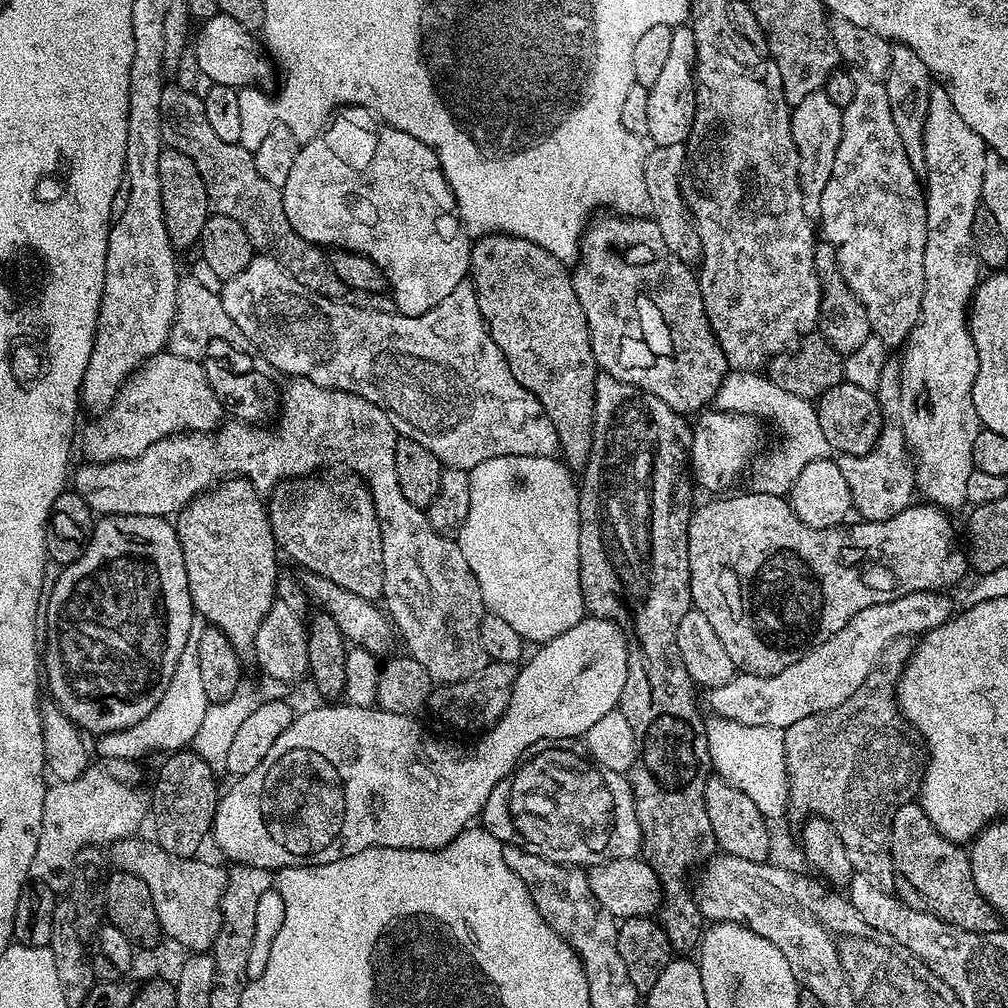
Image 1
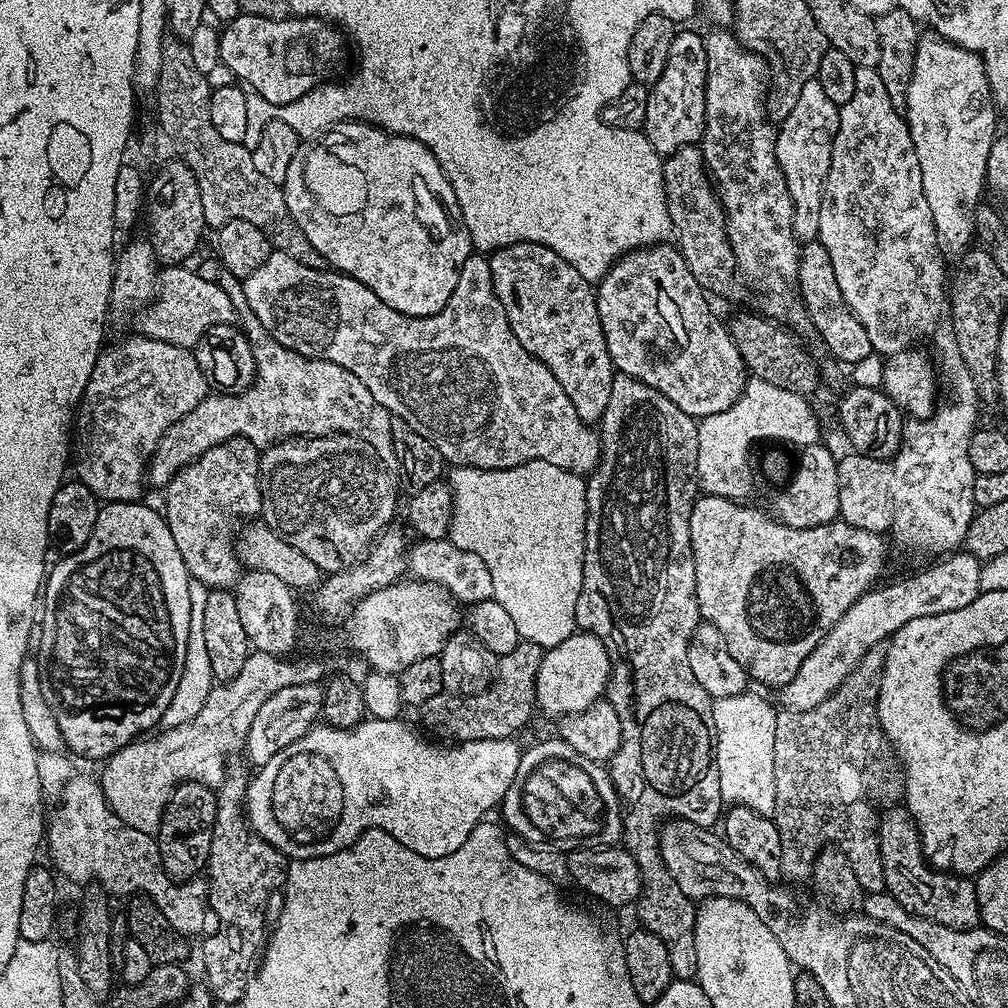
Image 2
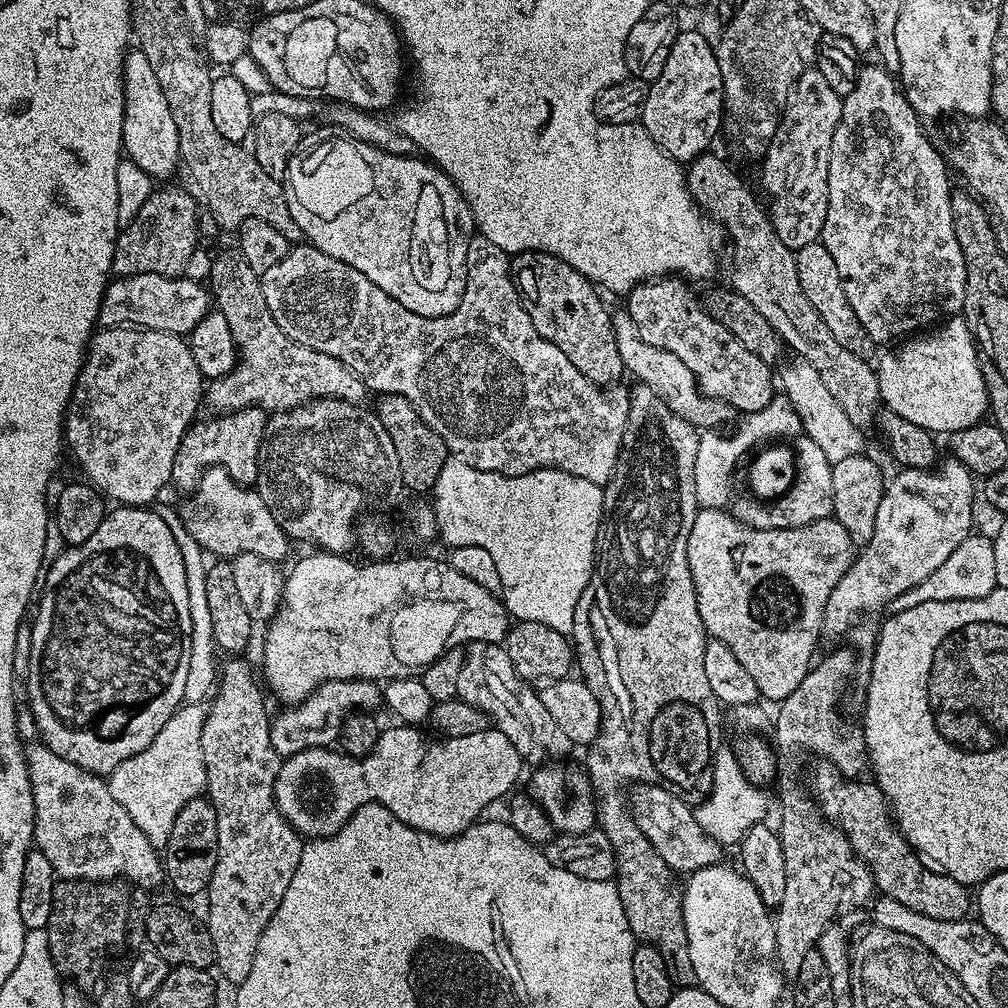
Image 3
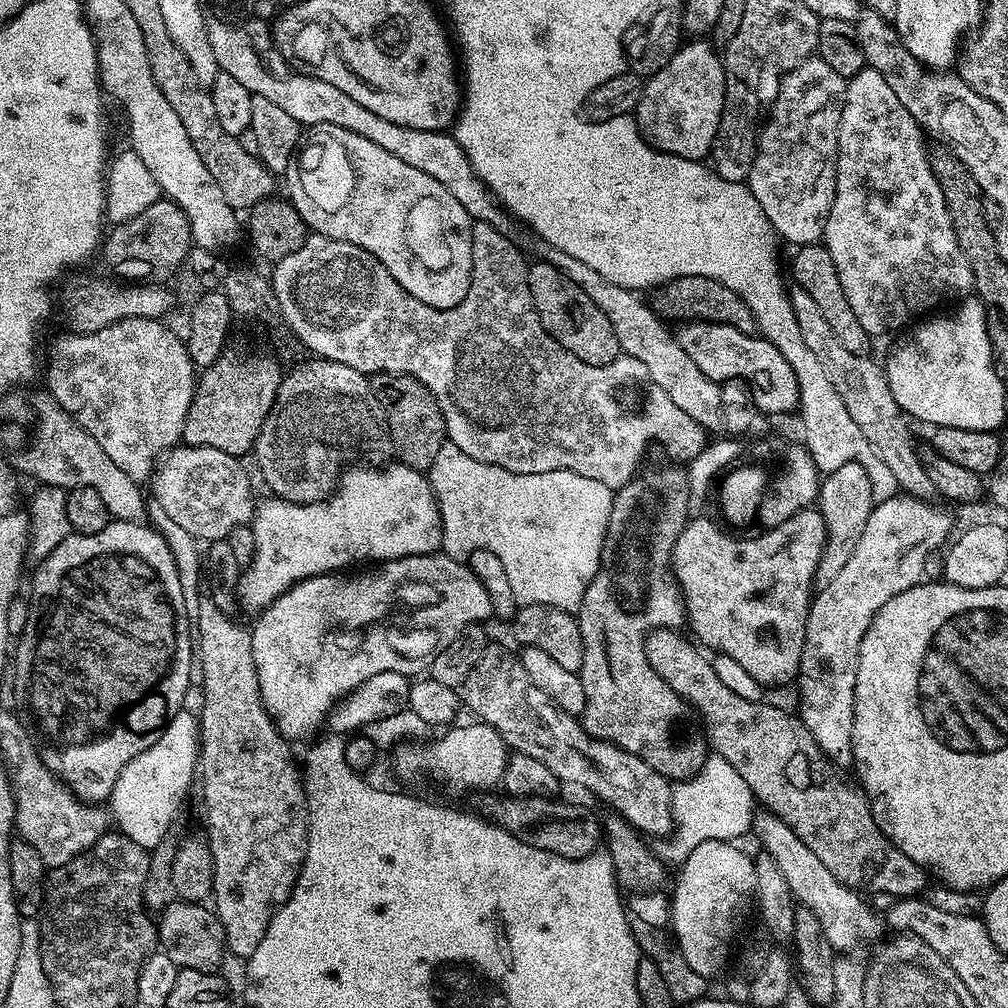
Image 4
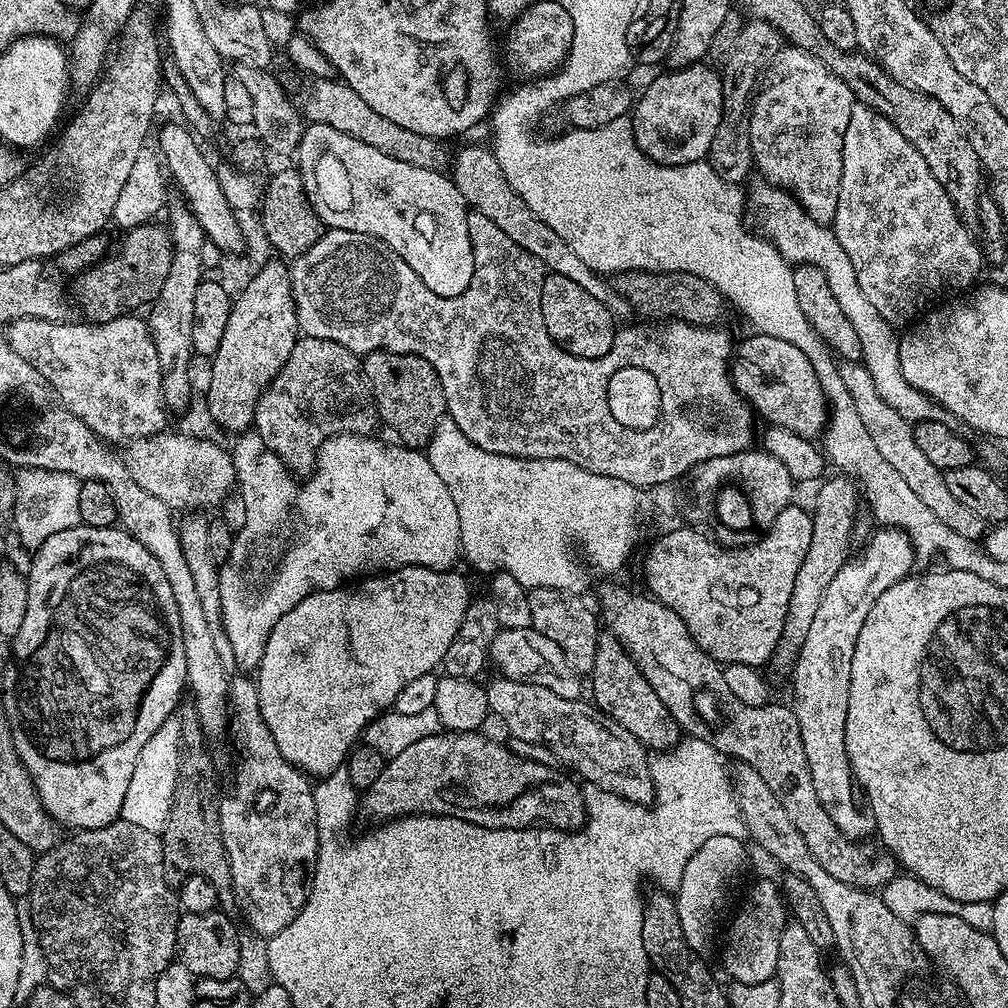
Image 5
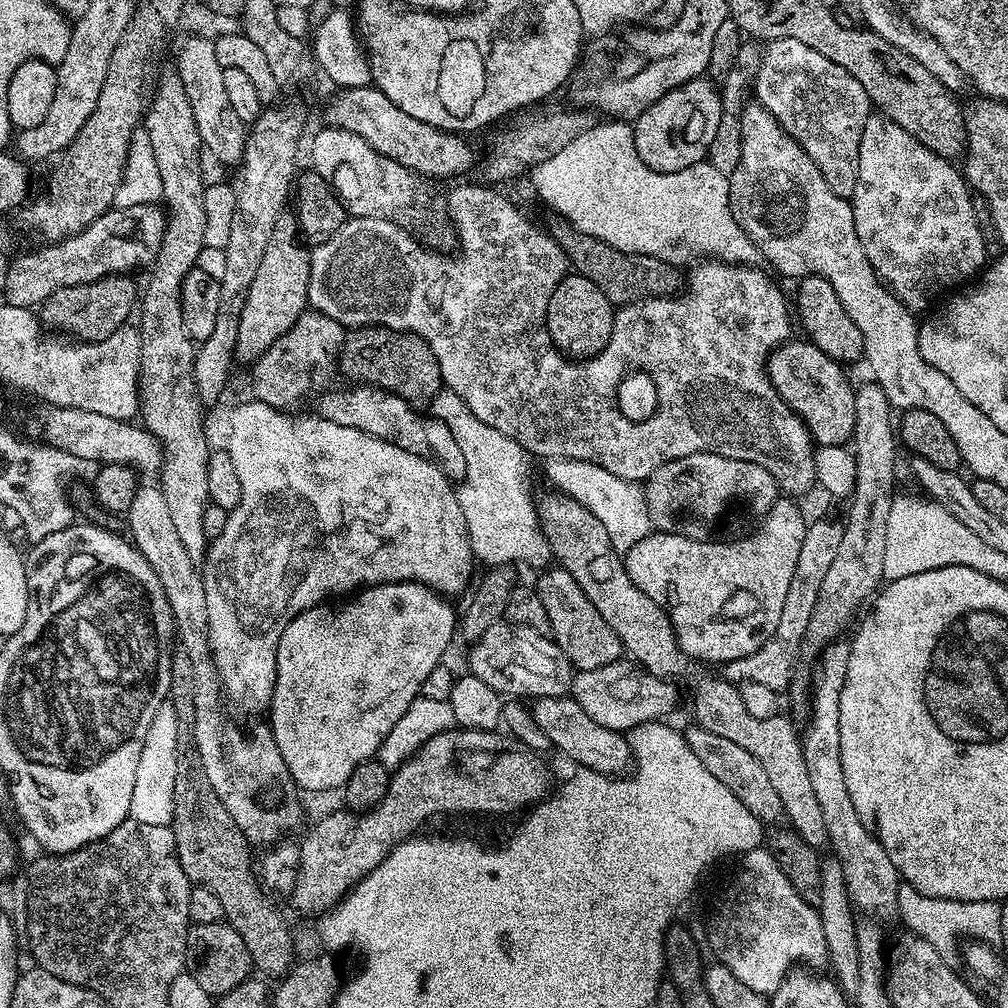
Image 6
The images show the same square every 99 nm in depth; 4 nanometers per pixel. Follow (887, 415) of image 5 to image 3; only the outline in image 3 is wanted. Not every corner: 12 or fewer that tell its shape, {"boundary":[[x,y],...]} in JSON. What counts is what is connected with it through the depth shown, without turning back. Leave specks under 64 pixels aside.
{"boundary":[[722,157],[686,168],[732,235],[727,283],[868,430],[875,367],[850,354],[798,282],[795,251]]}

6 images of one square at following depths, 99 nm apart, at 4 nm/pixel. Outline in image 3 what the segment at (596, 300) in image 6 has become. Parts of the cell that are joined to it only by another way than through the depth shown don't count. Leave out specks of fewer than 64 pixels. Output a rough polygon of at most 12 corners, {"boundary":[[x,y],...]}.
{"boundary":[[549,252],[511,266],[542,338],[594,385],[625,375],[597,285]]}

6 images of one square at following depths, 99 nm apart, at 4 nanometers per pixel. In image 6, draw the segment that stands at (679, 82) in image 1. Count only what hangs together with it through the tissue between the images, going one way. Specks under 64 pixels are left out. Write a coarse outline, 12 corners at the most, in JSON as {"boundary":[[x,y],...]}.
{"boundary":[[708,78],[658,98],[630,135],[647,168],[701,163],[718,130]]}

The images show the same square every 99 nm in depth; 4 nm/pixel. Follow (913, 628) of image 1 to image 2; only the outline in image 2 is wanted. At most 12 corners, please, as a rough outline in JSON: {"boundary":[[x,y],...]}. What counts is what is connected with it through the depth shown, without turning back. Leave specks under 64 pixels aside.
{"boundary":[[957,550],[873,587],[779,689],[789,712],[830,698],[906,622],[970,606],[981,561]]}

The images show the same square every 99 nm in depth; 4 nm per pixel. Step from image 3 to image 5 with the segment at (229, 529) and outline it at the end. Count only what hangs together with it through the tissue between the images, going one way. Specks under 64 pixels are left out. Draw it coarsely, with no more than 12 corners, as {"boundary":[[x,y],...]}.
{"boundary":[[165,430],[127,441],[130,478],[176,514],[219,509],[231,451]]}

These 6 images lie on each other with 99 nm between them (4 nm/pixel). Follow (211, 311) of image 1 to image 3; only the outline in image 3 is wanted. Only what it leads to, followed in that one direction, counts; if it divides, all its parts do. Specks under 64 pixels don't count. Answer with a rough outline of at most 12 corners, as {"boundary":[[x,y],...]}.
{"boundary":[[184,276],[109,279],[100,328],[187,337],[210,292]]}

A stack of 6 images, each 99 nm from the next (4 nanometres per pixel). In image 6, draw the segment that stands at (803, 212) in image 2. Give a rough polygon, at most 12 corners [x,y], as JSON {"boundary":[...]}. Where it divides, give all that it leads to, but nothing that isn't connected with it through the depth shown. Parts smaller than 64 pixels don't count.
{"boundary":[[794,38],[763,49],[754,96],[854,194],[870,101]]}

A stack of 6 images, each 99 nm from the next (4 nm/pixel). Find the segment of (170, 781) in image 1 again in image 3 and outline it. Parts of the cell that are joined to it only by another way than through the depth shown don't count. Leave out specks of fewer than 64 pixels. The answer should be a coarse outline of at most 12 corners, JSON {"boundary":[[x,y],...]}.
{"boundary":[[204,796],[182,810],[162,849],[180,896],[207,893],[218,818]]}

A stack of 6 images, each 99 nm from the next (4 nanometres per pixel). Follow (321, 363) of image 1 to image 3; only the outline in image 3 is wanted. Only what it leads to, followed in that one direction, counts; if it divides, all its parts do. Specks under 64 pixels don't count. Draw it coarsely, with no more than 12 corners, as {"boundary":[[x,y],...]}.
{"boundary":[[468,240],[445,316],[311,246],[260,276],[291,343],[406,398],[455,459],[612,476],[627,399]]}

